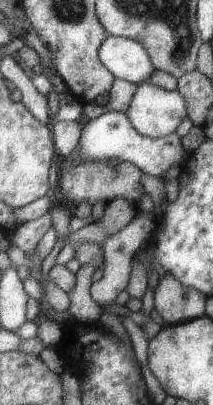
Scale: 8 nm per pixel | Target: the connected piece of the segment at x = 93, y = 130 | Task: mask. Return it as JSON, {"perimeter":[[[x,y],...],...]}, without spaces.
{"perimeter":[[[107,111],[99,118],[84,118],[82,123],[84,126],[80,134],[80,157],[88,161],[119,158],[121,162],[135,163],[145,174],[163,178],[171,166],[178,164],[180,168],[183,168],[190,155],[183,149],[181,138],[177,133],[160,139],[152,139],[138,134],[126,112]]]}

